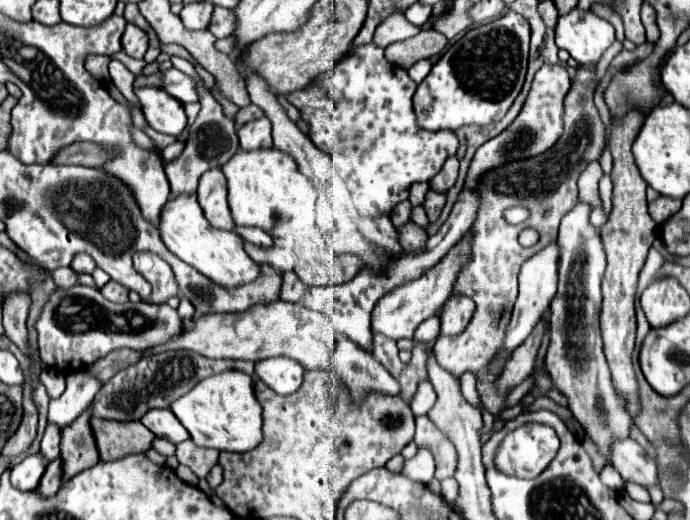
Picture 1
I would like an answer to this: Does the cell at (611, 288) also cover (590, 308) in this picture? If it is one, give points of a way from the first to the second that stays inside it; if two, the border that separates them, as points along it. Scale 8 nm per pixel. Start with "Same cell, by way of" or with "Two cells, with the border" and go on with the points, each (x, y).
Two cells, with the border (598, 228), (607, 258), (605, 274), (601, 281), (601, 293), (603, 294), (599, 317), (601, 331)

